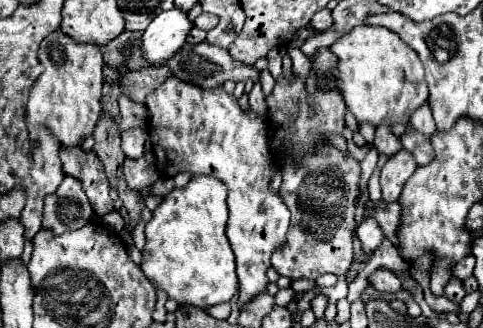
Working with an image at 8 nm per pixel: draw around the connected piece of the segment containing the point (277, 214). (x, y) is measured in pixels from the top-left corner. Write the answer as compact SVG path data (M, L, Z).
M170 76L166 78L160 88L156 88L154 92L150 92L146 96L146 108L150 112L150 126L148 126L148 132L150 132L150 138L152 138L152 150L154 150L154 156L156 156L156 168L162 176L176 176L180 172L188 172L192 176L200 176L200 174L212 174L216 176L218 180L222 180L228 188L228 208L230 208L230 220L228 220L228 226L226 226L226 236L230 240L230 246L232 246L232 252L236 256L236 274L238 274L238 280L240 280L240 302L238 306L242 306L244 302L248 302L250 298L254 298L256 294L260 294L262 290L266 290L266 284L268 284L268 278L266 278L266 270L270 268L270 256L272 252L282 246L286 242L286 230L288 230L288 224L290 224L290 210L286 208L286 204L282 202L282 198L270 190L270 144L268 144L268 124L264 124L264 118L254 114L252 110L242 110L242 106L238 104L238 98L228 94L222 86L218 88L198 88L194 84L186 84L182 80L178 80L176 76Z

